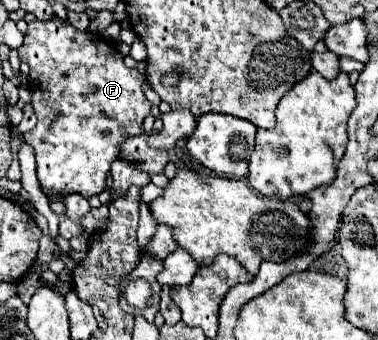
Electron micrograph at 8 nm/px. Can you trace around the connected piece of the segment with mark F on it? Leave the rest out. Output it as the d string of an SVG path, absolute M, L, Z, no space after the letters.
M59 18L29 22L25 42L17 52L31 66L29 76L35 78L31 94L37 126L23 138L35 150L41 190L49 198L101 194L109 166L119 156L119 142L127 134L141 134L141 124L151 112L143 94L145 76L127 68L115 46L91 32L77 32Z

